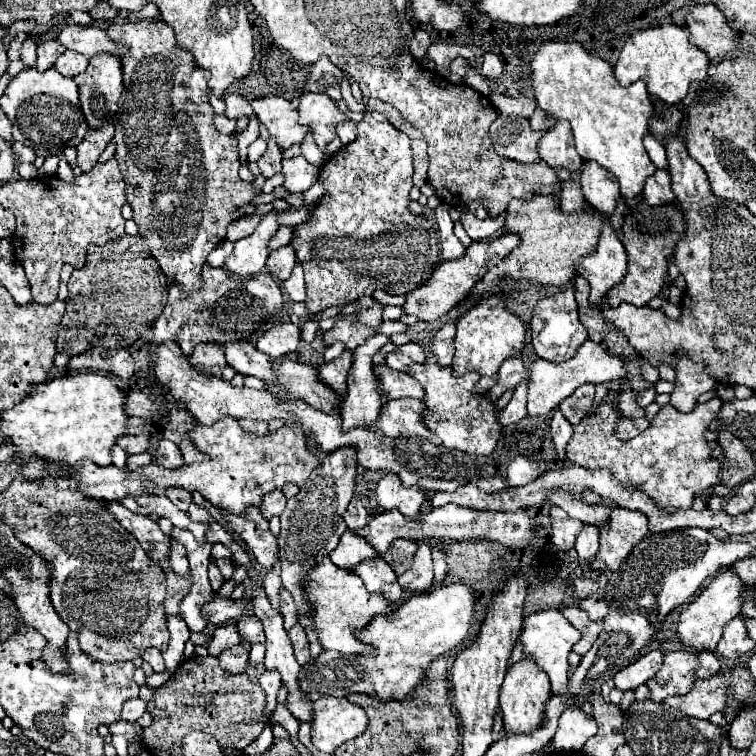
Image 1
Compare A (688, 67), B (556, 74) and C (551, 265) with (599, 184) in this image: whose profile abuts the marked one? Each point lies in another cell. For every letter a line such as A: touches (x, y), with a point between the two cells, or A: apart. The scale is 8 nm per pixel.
A: apart
B: touches (608, 172)
C: touches (606, 214)

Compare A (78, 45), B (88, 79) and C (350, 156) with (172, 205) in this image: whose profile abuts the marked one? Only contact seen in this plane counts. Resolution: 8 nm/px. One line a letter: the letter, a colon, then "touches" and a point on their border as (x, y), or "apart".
A: touches (117, 42)
B: touches (122, 91)
C: apart

